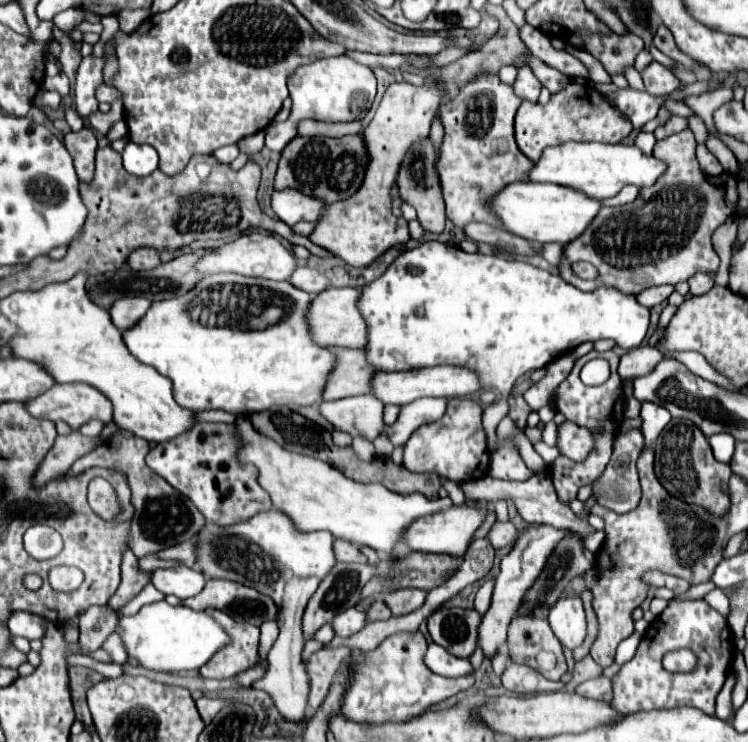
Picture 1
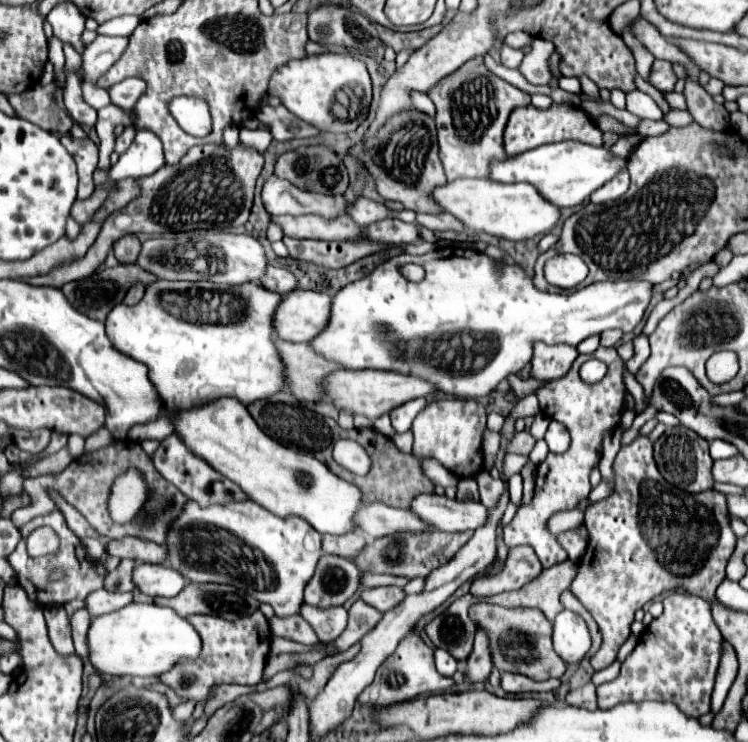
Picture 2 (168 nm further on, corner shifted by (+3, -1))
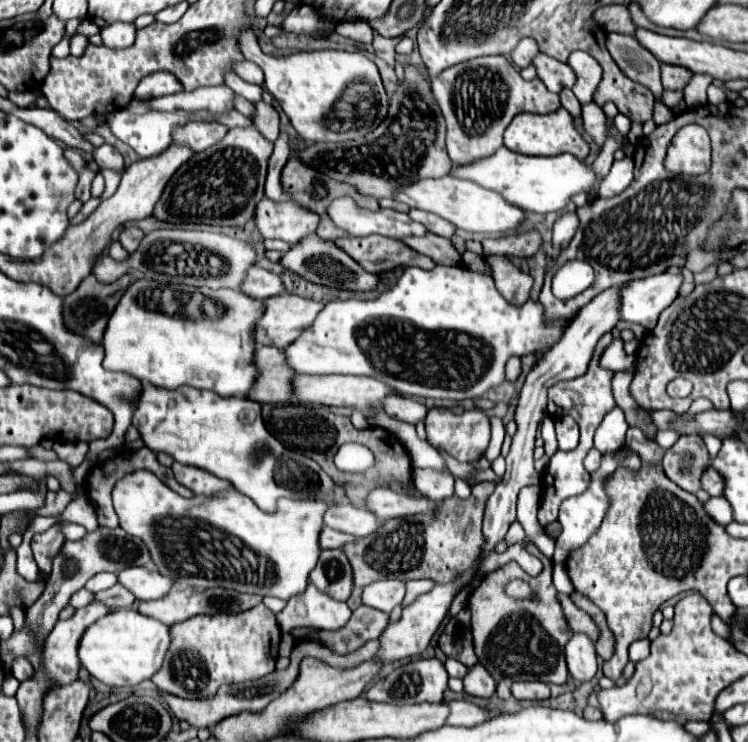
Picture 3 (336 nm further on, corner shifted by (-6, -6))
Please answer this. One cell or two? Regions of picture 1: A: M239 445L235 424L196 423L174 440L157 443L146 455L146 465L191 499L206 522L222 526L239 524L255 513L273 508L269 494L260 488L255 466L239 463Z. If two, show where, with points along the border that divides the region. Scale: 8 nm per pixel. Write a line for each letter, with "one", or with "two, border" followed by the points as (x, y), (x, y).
A: one

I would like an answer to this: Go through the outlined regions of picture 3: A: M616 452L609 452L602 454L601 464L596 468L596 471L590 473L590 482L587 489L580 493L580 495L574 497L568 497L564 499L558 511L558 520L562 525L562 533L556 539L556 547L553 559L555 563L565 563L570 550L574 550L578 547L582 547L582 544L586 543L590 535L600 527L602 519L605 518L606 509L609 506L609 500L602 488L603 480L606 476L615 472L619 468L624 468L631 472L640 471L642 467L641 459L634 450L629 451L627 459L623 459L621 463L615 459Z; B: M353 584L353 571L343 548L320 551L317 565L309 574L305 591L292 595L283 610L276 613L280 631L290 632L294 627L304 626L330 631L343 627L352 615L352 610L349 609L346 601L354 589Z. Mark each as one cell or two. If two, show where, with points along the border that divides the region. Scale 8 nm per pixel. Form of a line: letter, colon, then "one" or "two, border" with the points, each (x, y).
A: one
B: two, border (308, 582), (310, 581), (324, 593), (345, 602)

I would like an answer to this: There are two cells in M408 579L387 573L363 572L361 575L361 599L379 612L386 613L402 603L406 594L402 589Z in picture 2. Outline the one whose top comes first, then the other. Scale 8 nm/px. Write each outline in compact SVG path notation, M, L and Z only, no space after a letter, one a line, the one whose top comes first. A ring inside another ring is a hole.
M363 572L361 575L361 588L377 588L385 586L404 587L408 579L387 575L387 573Z
M385 586L377 588L360 588L361 599L379 612L386 613L402 603L406 594L403 587Z

